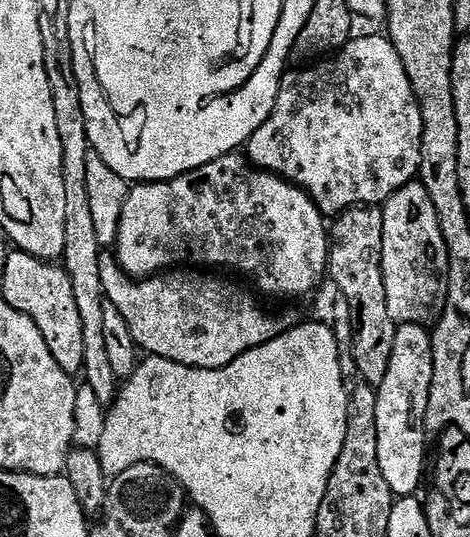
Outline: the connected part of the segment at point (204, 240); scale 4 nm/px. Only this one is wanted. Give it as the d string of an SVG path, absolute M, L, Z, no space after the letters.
M240 152L228 153L226 157L215 159L190 173L184 173L182 177L177 177L174 181L134 184L123 203L123 215L119 219L119 235L115 246L115 256L117 262L121 265L121 270L134 279L156 277L162 271L165 271L161 269L173 271L178 267L188 266L185 265L188 261L194 261L197 264L194 266L197 267L208 267L213 271L230 269L233 273L242 273L243 276L250 277L254 285L252 285L252 288L258 294L266 293L269 297L305 297L308 293L315 292L320 287L321 280L324 282L327 277L330 230L327 228L327 221L325 225L325 221L326 218L317 210L317 205L298 185L291 185L288 181L277 177L273 173L266 173L264 169L254 167Z

